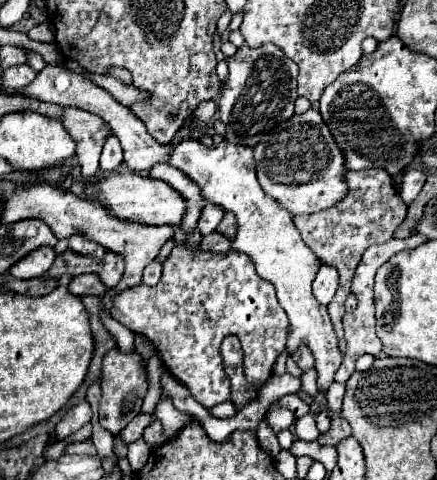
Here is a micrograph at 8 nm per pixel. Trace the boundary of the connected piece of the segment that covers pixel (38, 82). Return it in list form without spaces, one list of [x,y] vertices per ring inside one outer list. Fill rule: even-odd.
[[[46,66],[42,72],[38,72],[36,80],[30,84],[30,88],[26,88],[26,92],[20,92],[24,96],[34,96],[38,100],[44,100],[44,102],[54,102],[54,104],[62,104],[62,106],[76,106],[80,110],[88,110],[96,116],[100,116],[108,128],[118,136],[120,144],[122,144],[122,150],[124,150],[124,164],[134,170],[134,172],[144,172],[148,170],[150,166],[158,164],[158,162],[166,162],[166,156],[170,156],[170,150],[166,150],[166,146],[158,144],[146,130],[144,122],[140,118],[136,118],[130,108],[122,106],[120,102],[116,102],[104,88],[96,86],[94,82],[86,80],[84,76],[72,72],[72,70],[66,70],[66,68],[60,68],[60,66]]]

